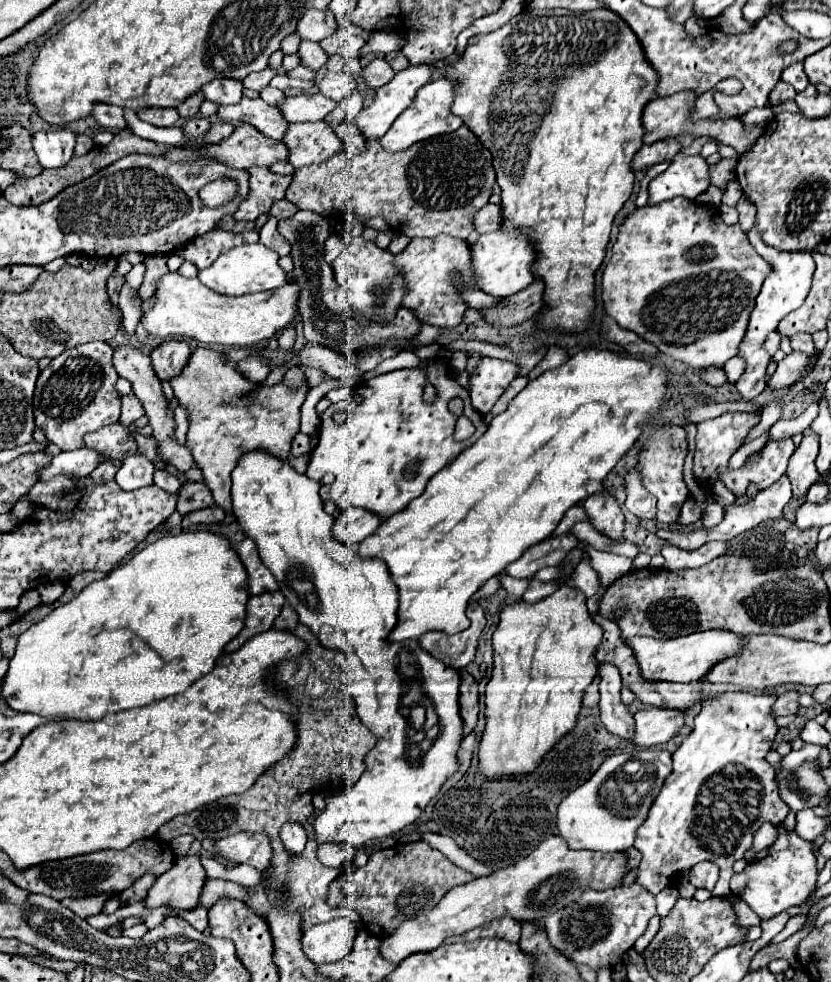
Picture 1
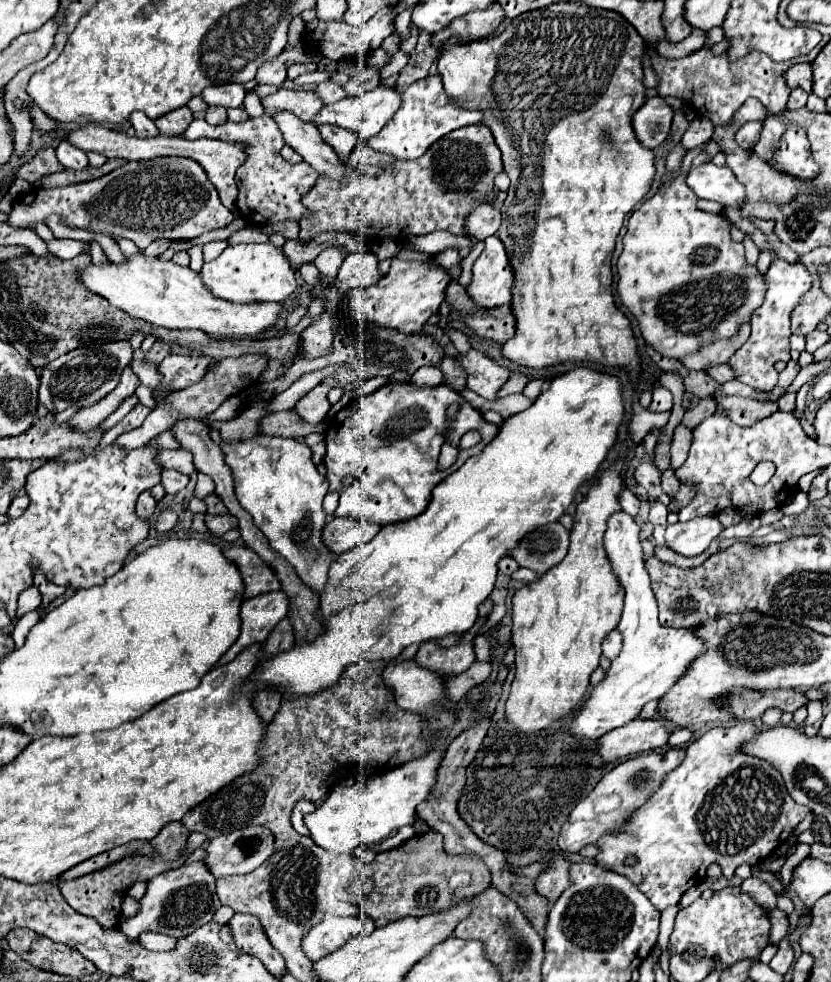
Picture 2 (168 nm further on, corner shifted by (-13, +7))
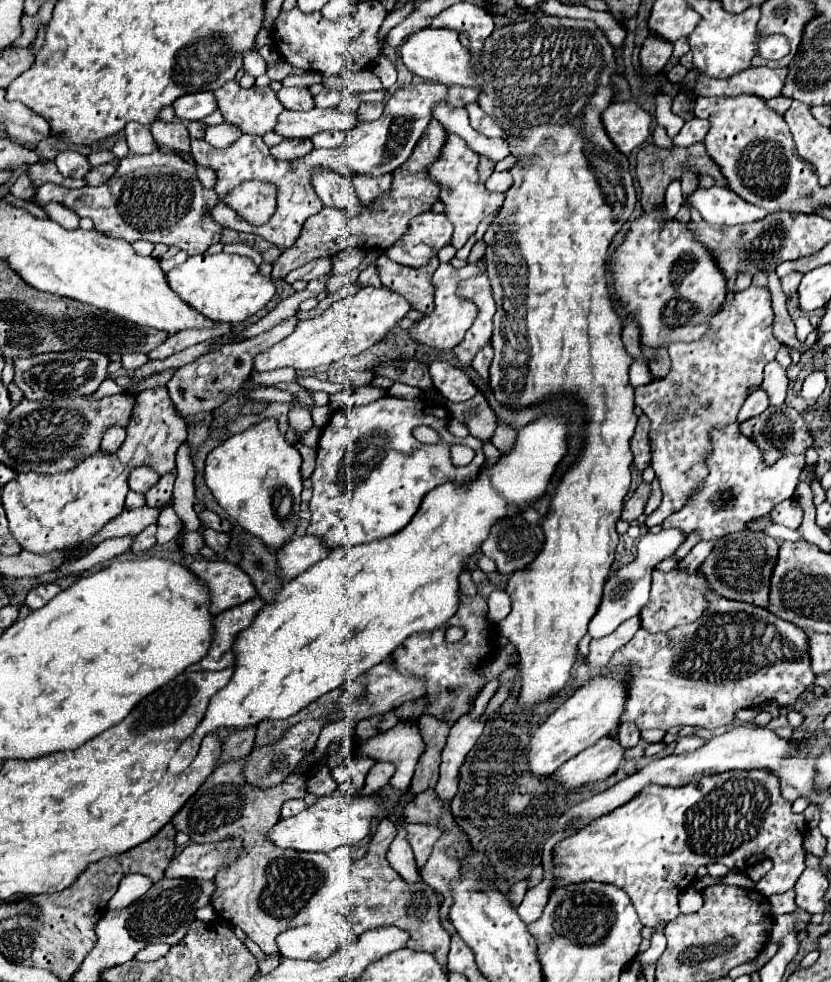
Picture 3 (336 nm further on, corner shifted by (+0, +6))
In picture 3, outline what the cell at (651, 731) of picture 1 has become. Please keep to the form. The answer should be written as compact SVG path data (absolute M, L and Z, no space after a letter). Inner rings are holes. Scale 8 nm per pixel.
M602 737L596 745L584 749L562 767L558 767L550 779L574 791L584 787L586 783L608 779L610 775L614 775L622 759L624 747L618 743L618 739Z

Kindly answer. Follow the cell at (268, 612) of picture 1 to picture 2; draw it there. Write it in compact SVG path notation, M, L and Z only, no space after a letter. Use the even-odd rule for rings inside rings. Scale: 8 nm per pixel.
M283 590L277 592L267 592L253 596L251 600L243 600L241 604L241 636L237 642L229 648L229 652L223 654L223 658L217 664L227 664L231 662L243 648L255 644L255 642L265 642L269 636L271 628L279 620L283 620L289 612L289 598Z

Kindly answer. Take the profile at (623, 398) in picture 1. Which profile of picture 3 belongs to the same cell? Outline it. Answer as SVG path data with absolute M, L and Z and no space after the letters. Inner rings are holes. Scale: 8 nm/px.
M540 417L518 433L516 447L510 453L502 455L494 467L480 471L474 481L464 487L444 483L432 489L424 497L422 507L418 509L414 519L402 531L390 537L354 547L338 547L332 551L322 549L322 545L318 545L314 537L306 535L286 543L276 553L278 577L284 581L284 587L274 597L274 601L266 603L258 611L252 625L238 633L232 645L236 657L234 675L230 683L212 697L204 721L178 747L176 755L169 763L169 773L178 774L190 765L206 733L210 735L220 729L246 729L250 725L258 725L270 719L288 719L324 693L356 679L370 667L382 663L412 633L434 631L444 625L458 609L458 577L462 573L462 561L466 561L478 551L482 541L488 537L488 531L494 521L500 521L508 515L516 515L520 509L530 507L534 499L544 495L552 473L564 455L566 417Z

